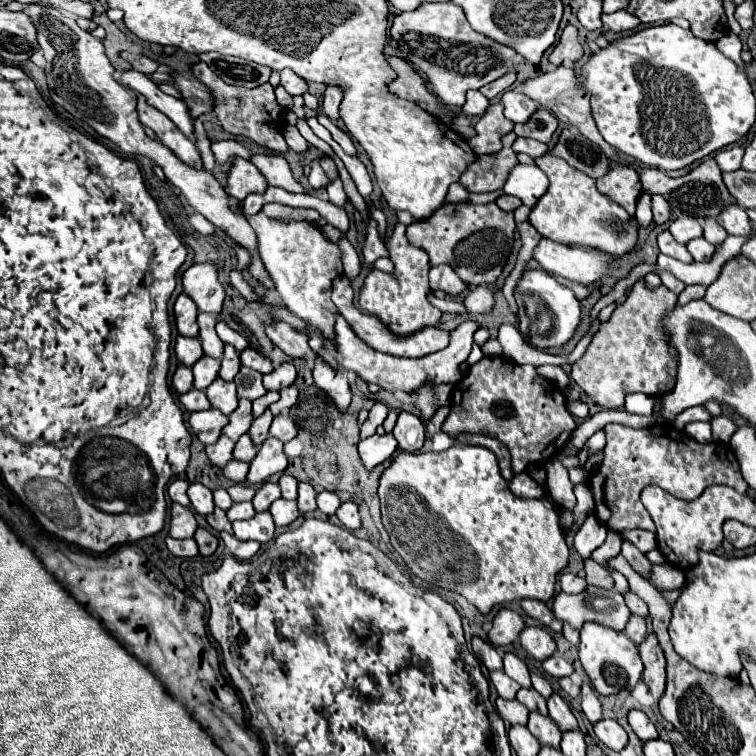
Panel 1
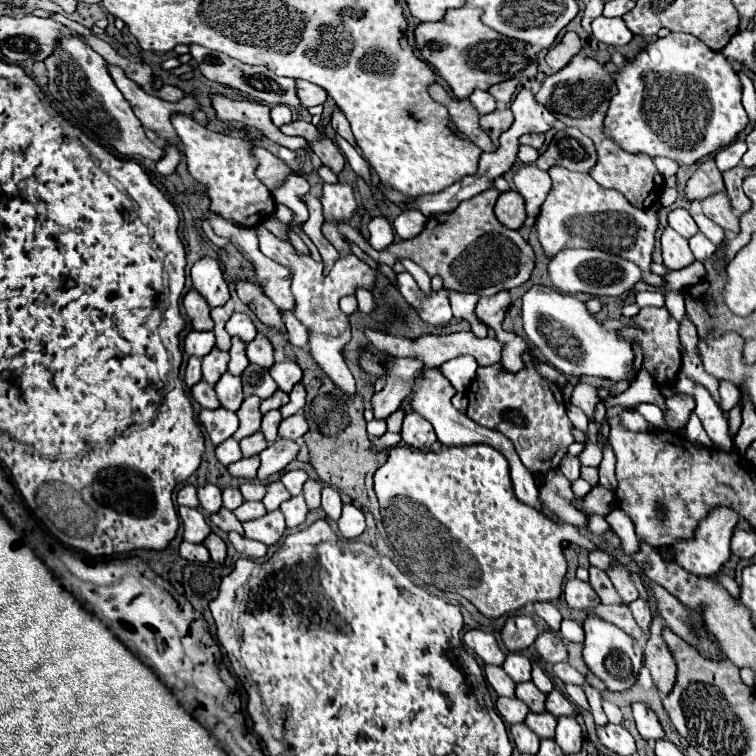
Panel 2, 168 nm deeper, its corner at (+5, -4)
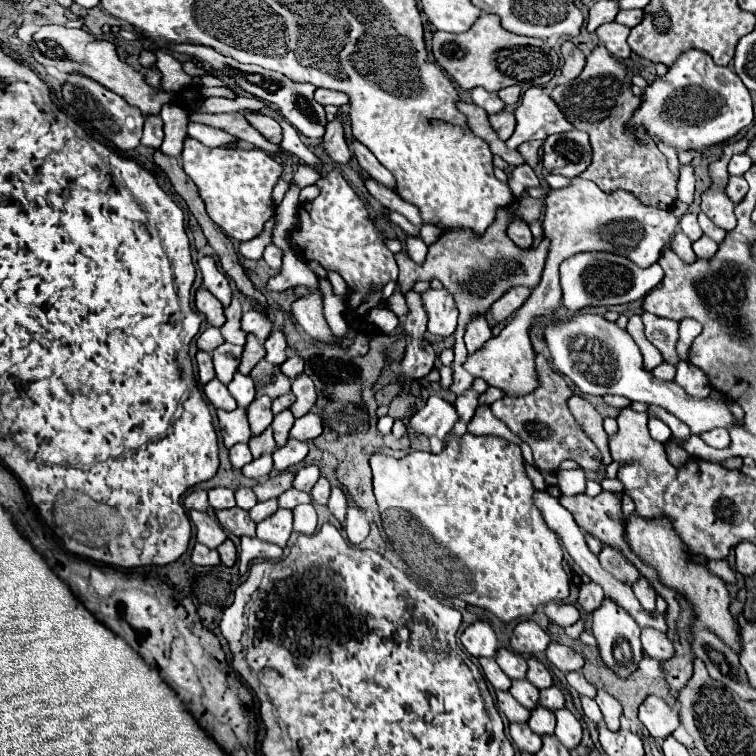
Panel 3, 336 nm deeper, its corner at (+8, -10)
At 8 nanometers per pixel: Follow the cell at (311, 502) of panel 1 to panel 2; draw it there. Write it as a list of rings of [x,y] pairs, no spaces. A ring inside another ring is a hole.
[[[307,480],[307,482],[305,482],[305,486],[303,486],[303,496],[305,496],[305,500],[307,500],[309,510],[321,506],[321,488],[323,488],[323,484],[321,484],[319,480]]]

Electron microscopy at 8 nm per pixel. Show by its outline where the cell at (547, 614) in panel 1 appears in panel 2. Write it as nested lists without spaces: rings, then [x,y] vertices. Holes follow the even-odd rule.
[[[537,602],[535,604],[535,612],[551,626],[553,632],[559,632],[559,626],[561,626],[561,612],[557,610],[557,606],[553,602]]]

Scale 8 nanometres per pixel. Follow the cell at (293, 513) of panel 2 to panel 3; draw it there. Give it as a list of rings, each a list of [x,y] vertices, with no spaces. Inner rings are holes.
[[[300,504],[292,510],[294,514],[294,532],[312,534],[316,530],[316,512],[312,504]]]

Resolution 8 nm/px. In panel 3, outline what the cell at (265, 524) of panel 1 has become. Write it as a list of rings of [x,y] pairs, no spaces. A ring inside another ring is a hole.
[[[280,508],[276,514],[256,524],[256,538],[276,544],[280,548],[286,546],[290,534],[292,534],[292,510]]]

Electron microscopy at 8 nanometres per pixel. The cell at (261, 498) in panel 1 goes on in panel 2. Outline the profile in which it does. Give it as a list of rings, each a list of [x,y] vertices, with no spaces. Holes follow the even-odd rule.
[[[275,480],[275,482],[269,484],[269,490],[267,490],[265,498],[263,498],[263,504],[267,506],[267,512],[273,512],[273,510],[277,510],[289,498],[291,498],[291,494],[283,486],[283,482],[281,480]]]

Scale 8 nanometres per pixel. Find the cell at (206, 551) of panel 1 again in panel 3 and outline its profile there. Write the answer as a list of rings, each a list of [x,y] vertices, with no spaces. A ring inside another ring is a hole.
[[[224,540],[224,544],[220,544],[216,550],[218,550],[220,560],[222,560],[224,566],[234,566],[234,562],[236,562],[236,546],[232,544],[232,540]]]

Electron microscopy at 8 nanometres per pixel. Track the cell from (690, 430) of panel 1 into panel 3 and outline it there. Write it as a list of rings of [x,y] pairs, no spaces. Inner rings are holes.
[[[576,312],[568,320],[552,320],[544,326],[544,340],[552,356],[552,366],[566,374],[584,394],[604,396],[618,394],[628,400],[638,400],[646,404],[658,404],[676,418],[680,418],[692,434],[700,436],[712,428],[726,428],[736,424],[732,414],[728,412],[724,400],[714,402],[712,398],[692,398],[688,396],[676,382],[664,382],[652,376],[642,364],[642,354],[626,330],[620,330],[614,322],[604,320],[598,314]]]

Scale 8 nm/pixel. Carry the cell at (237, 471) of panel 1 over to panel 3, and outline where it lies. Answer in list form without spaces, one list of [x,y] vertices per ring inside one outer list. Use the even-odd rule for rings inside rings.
[[[270,454],[260,456],[260,458],[252,460],[250,464],[246,464],[246,466],[242,468],[242,474],[244,474],[246,478],[264,478],[264,476],[268,476],[270,472],[272,472],[272,456],[270,456]]]

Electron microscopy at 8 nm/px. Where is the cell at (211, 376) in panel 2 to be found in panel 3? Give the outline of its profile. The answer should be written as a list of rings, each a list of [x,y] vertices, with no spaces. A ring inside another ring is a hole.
[[[222,344],[220,348],[216,348],[212,352],[212,362],[214,362],[214,372],[216,378],[222,384],[228,384],[240,364],[240,356],[242,356],[242,348],[234,346],[234,344]]]

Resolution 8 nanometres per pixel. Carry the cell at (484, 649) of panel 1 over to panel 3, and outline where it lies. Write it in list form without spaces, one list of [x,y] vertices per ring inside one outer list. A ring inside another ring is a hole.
[[[474,622],[464,630],[460,640],[474,658],[496,658],[498,654],[498,640],[488,622]]]

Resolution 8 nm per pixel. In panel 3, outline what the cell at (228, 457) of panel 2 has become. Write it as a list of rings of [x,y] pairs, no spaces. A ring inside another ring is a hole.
[[[234,444],[234,446],[230,448],[228,458],[230,458],[232,468],[242,468],[244,464],[248,464],[248,462],[252,460],[252,454],[250,454],[250,450],[248,450],[248,444]]]

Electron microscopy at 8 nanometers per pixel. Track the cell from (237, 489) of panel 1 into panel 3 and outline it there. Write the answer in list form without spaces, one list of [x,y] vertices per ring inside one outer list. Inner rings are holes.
[[[280,472],[276,476],[260,480],[252,490],[260,502],[270,500],[270,498],[278,498],[282,492],[292,488],[292,480],[294,480],[294,472]]]

